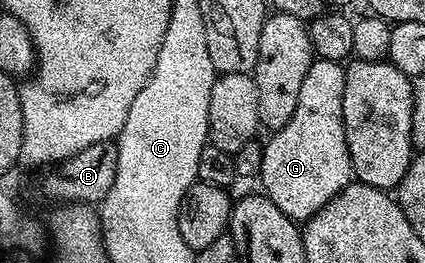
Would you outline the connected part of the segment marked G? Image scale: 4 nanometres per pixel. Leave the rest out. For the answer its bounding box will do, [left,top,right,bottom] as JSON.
[259,58,351,220]

